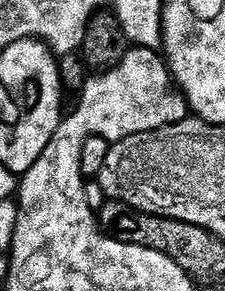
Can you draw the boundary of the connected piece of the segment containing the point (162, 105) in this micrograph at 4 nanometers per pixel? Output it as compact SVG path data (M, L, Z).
M132 47L118 68L92 77L79 96L75 113L72 116L70 113L59 125L50 144L55 148L55 184L79 184L79 188L87 184L87 177L81 170L81 152L89 138L101 138L115 146L118 140L130 141L174 129L171 128L174 124L189 116L187 101L183 99L166 59L158 51Z

